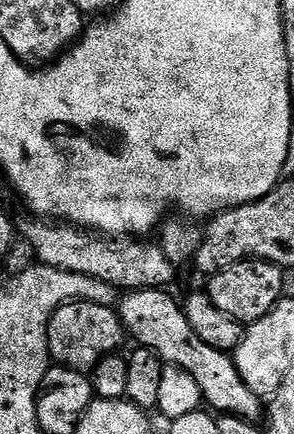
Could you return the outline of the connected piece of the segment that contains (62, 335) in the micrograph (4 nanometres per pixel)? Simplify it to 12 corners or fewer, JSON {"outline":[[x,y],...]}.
{"outline":[[61,304],[46,327],[55,365],[89,373],[127,343],[109,304]]}

